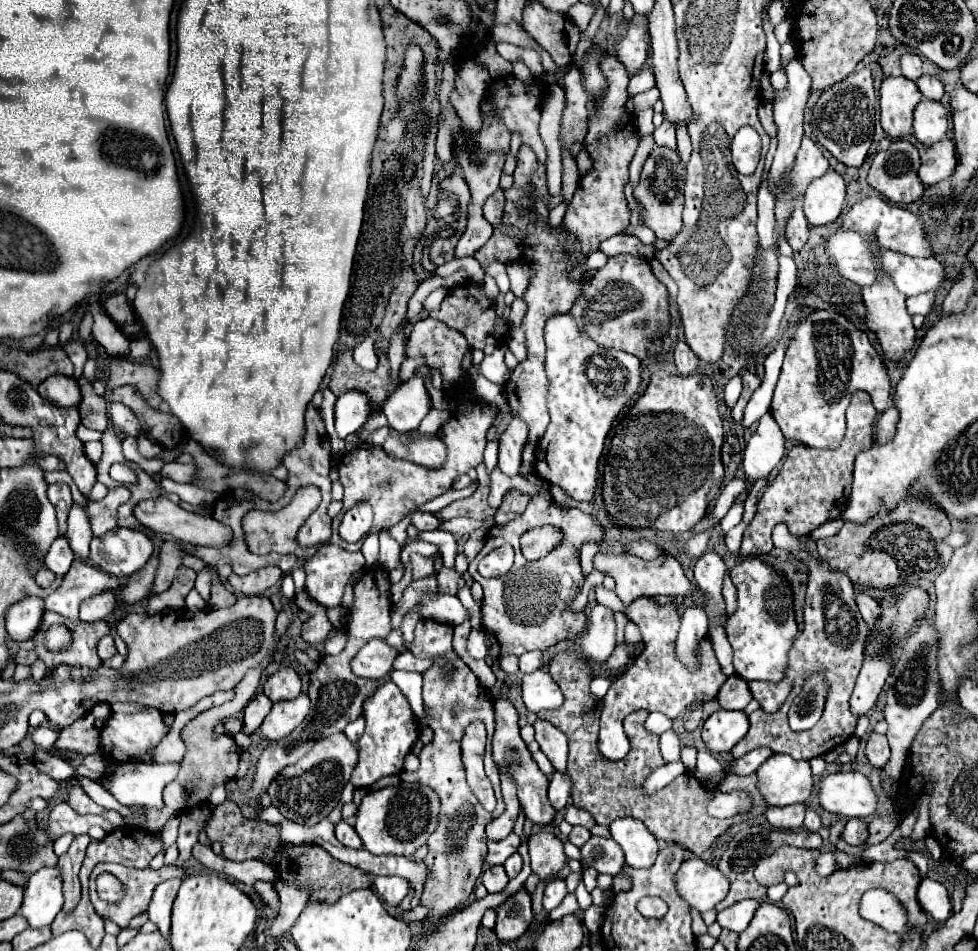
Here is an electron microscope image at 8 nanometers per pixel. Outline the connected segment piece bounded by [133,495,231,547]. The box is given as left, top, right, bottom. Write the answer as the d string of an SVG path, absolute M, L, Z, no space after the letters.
M161 495L157 499L147 499L147 501L141 501L135 509L133 509L133 515L137 517L137 521L153 531L153 533L163 533L163 535L169 535L177 541L183 541L183 543L191 543L191 545L211 545L211 547L219 547L223 543L227 543L231 539L231 529L221 525L219 521L215 521L213 517L201 517L201 515L195 515L195 513L189 513L185 509L181 509L179 505L175 505L173 501L167 499L167 495Z

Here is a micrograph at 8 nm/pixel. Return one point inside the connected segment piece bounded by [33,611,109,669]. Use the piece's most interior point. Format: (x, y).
(83, 652)

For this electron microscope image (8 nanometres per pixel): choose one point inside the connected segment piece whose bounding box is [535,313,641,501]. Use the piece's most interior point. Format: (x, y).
(584, 398)

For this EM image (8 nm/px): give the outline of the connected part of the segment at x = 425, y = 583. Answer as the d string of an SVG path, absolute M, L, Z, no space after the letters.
M435 553L435 555L433 555L433 561L435 561L435 573L429 575L429 577L425 577L425 579L411 581L411 583L405 587L403 597L395 603L393 613L391 613L391 617L393 617L393 619L391 619L391 625L393 625L393 627L399 627L399 625L401 625L403 617L405 617L417 603L421 603L421 599L423 599L425 593L435 593L435 591L437 591L437 573L439 573L439 569L443 567L441 553Z

